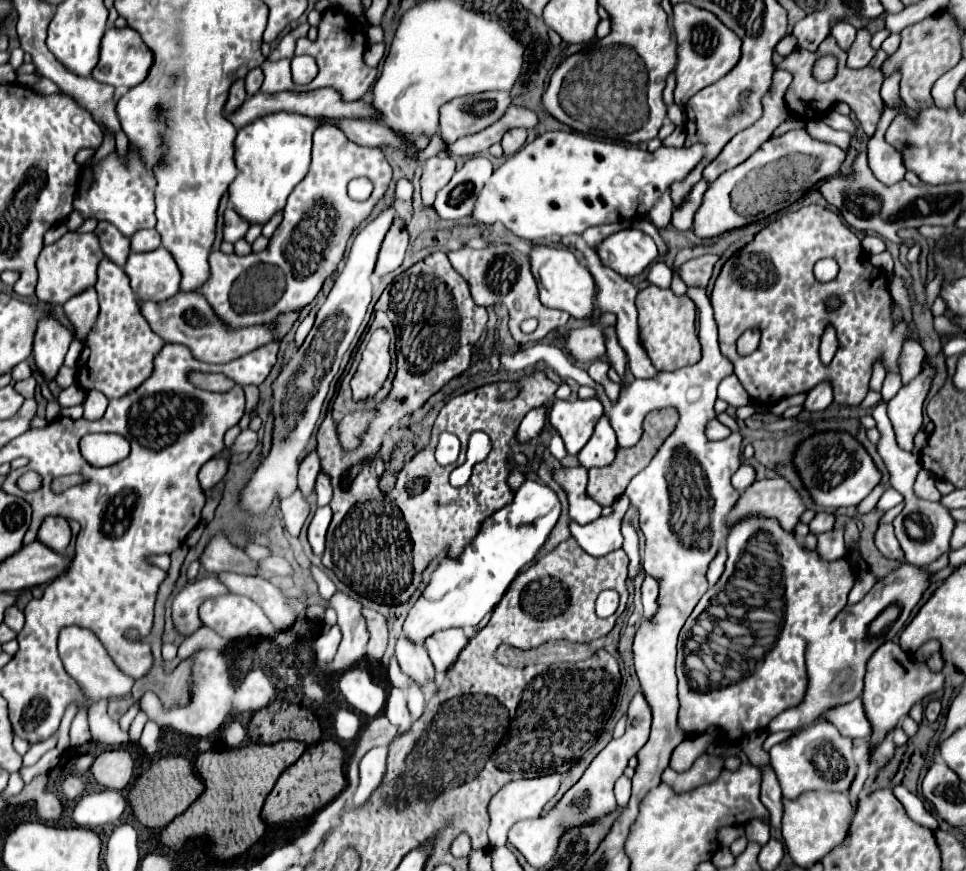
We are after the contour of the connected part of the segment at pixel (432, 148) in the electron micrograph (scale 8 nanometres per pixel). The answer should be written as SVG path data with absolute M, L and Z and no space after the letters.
M436 134L436 136L430 140L428 148L422 150L418 156L420 156L420 160L428 160L428 158L432 158L432 156L440 156L440 154L444 154L444 148L446 148L446 144L444 144L442 138L438 138L438 134Z

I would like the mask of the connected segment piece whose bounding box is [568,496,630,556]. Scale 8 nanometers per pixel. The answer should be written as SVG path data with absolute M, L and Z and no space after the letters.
M626 496L618 498L614 502L614 514L606 518L598 518L590 524L576 524L570 522L570 534L580 544L582 550L586 550L590 556L604 556L616 548L622 548L622 532L620 532L620 520L626 514L630 506L630 500Z

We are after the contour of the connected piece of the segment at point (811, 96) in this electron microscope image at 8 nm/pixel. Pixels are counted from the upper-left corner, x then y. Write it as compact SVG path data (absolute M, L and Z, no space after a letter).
M828 36L828 38L822 42L822 46L820 46L818 52L820 52L820 54L834 54L834 56L838 58L838 74L836 74L836 78L830 80L828 84L820 84L820 82L816 82L816 80L812 78L810 70L812 70L812 64L814 64L814 54L808 52L808 50L804 50L804 48L796 48L796 50L790 52L780 64L774 64L778 70L788 70L788 72L792 74L792 82L790 82L790 86L788 86L788 90L786 90L786 96L784 96L788 112L790 112L794 118L802 120L802 110L814 110L816 114L812 114L812 118L818 118L818 120L820 120L826 112L830 112L830 108L832 108L834 104L846 102L846 104L852 108L852 112L854 112L858 124L862 126L862 130L864 130L868 136L872 136L874 130L876 130L878 118L880 118L880 114L882 114L882 106L884 106L884 102L882 102L882 98L880 98L880 86L882 86L882 80L884 80L882 70L880 70L880 68L872 68L872 66L866 66L866 68L860 68L860 70L850 70L850 68L846 66L846 52L838 46L838 42L836 42L832 36Z

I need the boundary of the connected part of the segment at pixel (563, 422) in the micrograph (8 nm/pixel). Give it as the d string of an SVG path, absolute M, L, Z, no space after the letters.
M598 398L590 400L554 400L550 410L550 424L564 438L568 454L578 454L586 440L592 436L596 422L602 416L602 404Z

